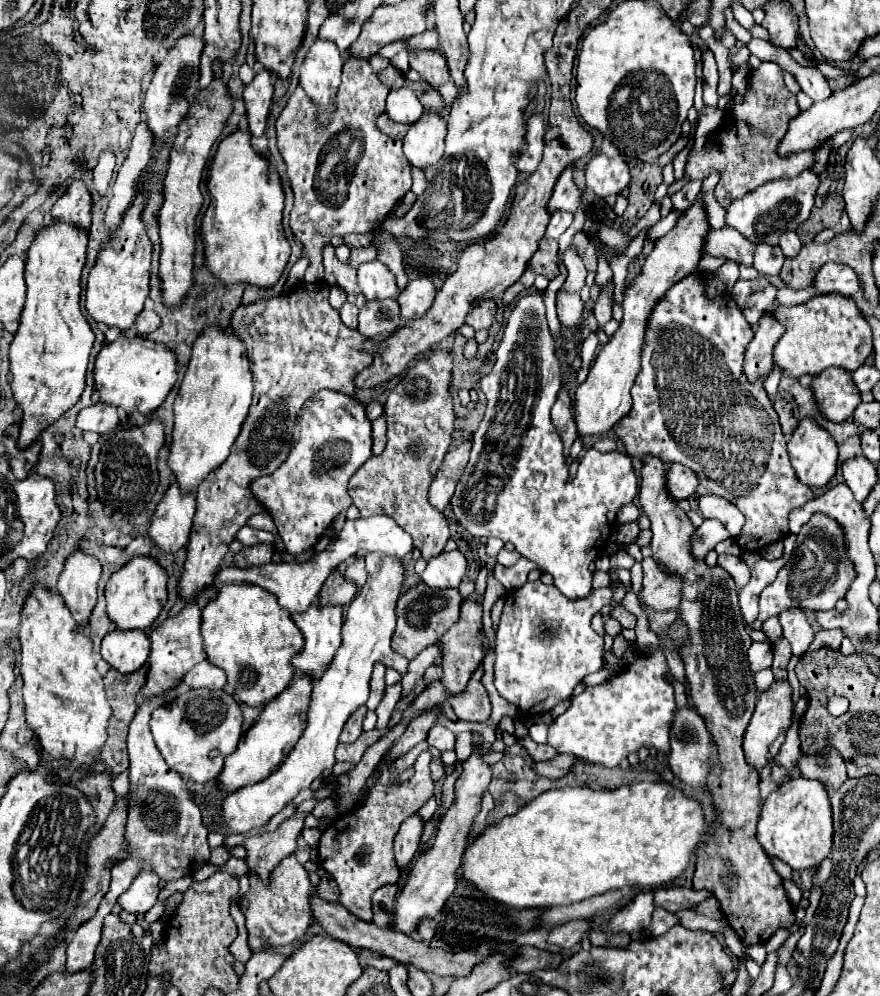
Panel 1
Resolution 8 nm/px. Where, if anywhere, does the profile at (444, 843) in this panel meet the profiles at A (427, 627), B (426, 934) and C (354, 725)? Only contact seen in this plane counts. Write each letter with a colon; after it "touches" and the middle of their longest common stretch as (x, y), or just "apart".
A: apart
B: touches (419, 922)
C: apart

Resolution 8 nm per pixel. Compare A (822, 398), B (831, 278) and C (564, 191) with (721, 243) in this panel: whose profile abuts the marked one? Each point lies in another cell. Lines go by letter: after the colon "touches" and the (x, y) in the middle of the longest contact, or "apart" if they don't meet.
A: apart
B: apart
C: apart

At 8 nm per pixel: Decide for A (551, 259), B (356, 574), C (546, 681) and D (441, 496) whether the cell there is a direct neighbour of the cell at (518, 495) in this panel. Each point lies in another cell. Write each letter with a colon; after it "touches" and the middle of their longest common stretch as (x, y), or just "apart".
A: touches (520, 294)
B: apart
C: touches (570, 597)
D: touches (463, 470)

